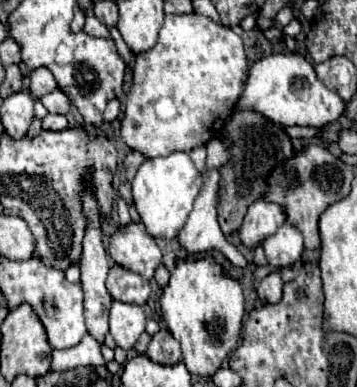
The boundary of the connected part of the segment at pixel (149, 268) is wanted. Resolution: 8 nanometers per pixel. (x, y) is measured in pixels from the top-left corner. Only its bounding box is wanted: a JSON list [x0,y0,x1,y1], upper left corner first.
[109,220,161,280]

